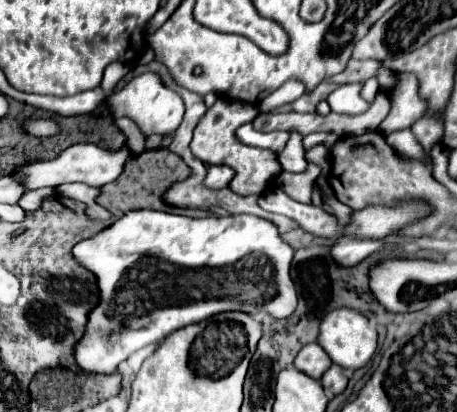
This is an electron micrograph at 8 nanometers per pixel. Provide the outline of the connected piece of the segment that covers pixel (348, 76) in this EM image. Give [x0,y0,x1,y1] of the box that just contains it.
[329,60,381,84]

